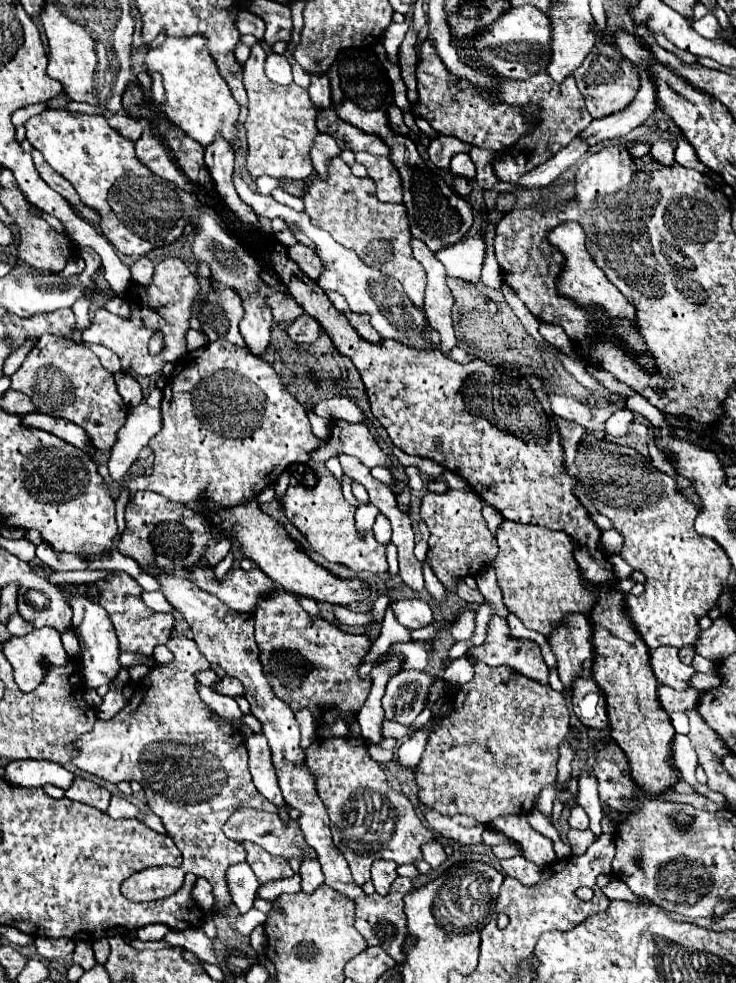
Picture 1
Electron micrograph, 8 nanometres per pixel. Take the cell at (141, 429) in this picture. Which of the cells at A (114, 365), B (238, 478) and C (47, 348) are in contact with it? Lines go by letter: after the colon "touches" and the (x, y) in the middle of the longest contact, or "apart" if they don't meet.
A: apart
B: touches (160, 426)
C: touches (119, 429)

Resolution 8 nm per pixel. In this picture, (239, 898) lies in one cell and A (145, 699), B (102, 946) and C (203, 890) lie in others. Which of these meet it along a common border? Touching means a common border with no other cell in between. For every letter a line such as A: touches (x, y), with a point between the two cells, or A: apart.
A: touches (228, 882)
B: apart
C: apart

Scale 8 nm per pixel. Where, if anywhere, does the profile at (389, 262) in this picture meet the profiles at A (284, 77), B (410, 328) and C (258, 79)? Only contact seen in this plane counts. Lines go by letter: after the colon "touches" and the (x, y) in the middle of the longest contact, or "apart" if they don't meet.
A: apart
B: touches (364, 261)
C: touches (293, 178)

